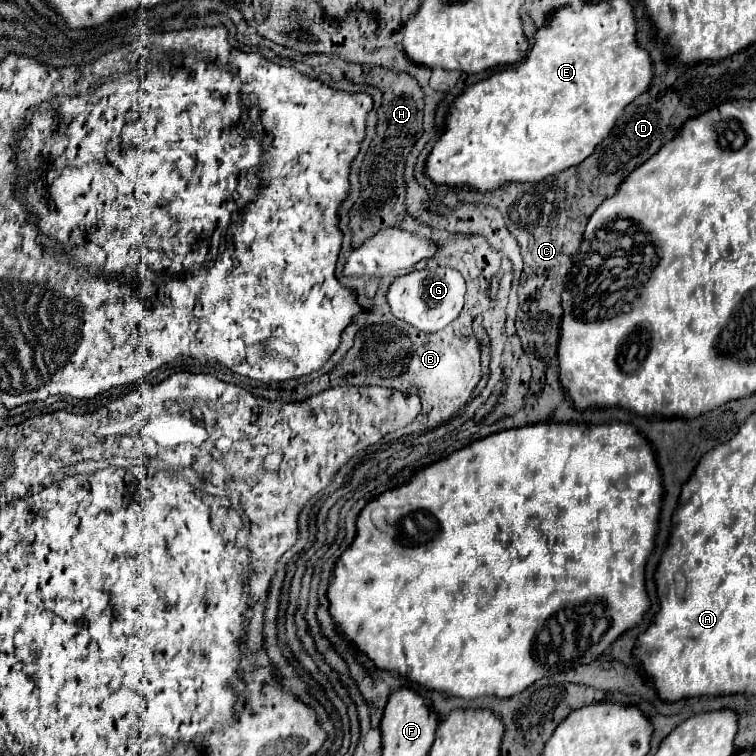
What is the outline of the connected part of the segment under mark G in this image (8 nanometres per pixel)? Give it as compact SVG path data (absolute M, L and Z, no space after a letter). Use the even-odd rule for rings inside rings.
M445 267L419 269L401 275L391 283L387 291L387 305L397 319L413 325L419 331L435 333L445 325L449 325L461 313L463 295L465 295L465 281L459 271Z

